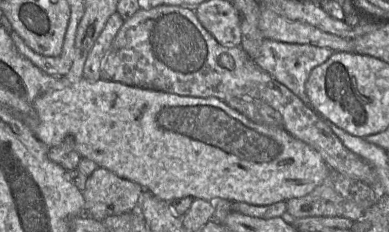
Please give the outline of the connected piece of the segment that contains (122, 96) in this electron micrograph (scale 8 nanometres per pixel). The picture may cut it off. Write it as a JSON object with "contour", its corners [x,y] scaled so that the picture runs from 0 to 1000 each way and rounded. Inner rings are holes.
{"contour":[[[219,336],[154,388],[134,388],[98,414],[75,496],[62,500],[69,534],[103,608],[126,638],[154,625],[172,586],[193,603],[193,647],[208,681],[242,694],[254,720],[270,724],[301,759],[355,789],[370,819],[380,819],[404,853],[440,871],[473,849],[522,858],[578,858],[589,866],[627,871],[648,884],[697,884],[720,866],[779,849],[802,828],[843,759],[851,728],[825,668],[779,608],[758,595],[733,552],[710,552],[661,534],[625,491],[594,466],[581,440],[553,418],[488,418],[465,414],[416,392],[370,384],[321,366],[308,353],[254,341],[226,349]]]}

